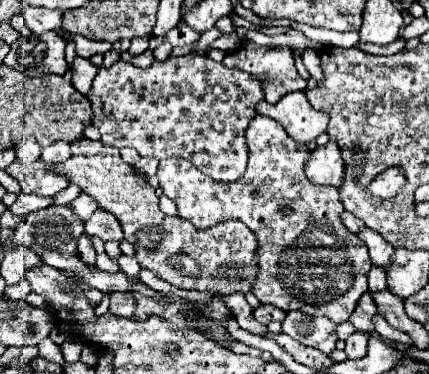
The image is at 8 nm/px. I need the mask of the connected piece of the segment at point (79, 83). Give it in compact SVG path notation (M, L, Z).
M76 56L70 72L72 72L74 88L80 90L82 94L88 94L88 90L92 88L92 78L98 74L98 66L90 64L90 60L86 60L86 58Z

